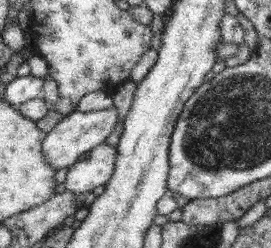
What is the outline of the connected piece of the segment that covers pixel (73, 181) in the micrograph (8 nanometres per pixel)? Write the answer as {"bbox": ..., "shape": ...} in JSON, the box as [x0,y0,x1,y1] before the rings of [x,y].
{"bbox":[64,143,117,194],"shape":[[[101,143],[89,151],[89,156],[68,168],[64,182],[67,191],[75,194],[92,192],[97,186],[107,185],[117,161],[117,149]]]}

